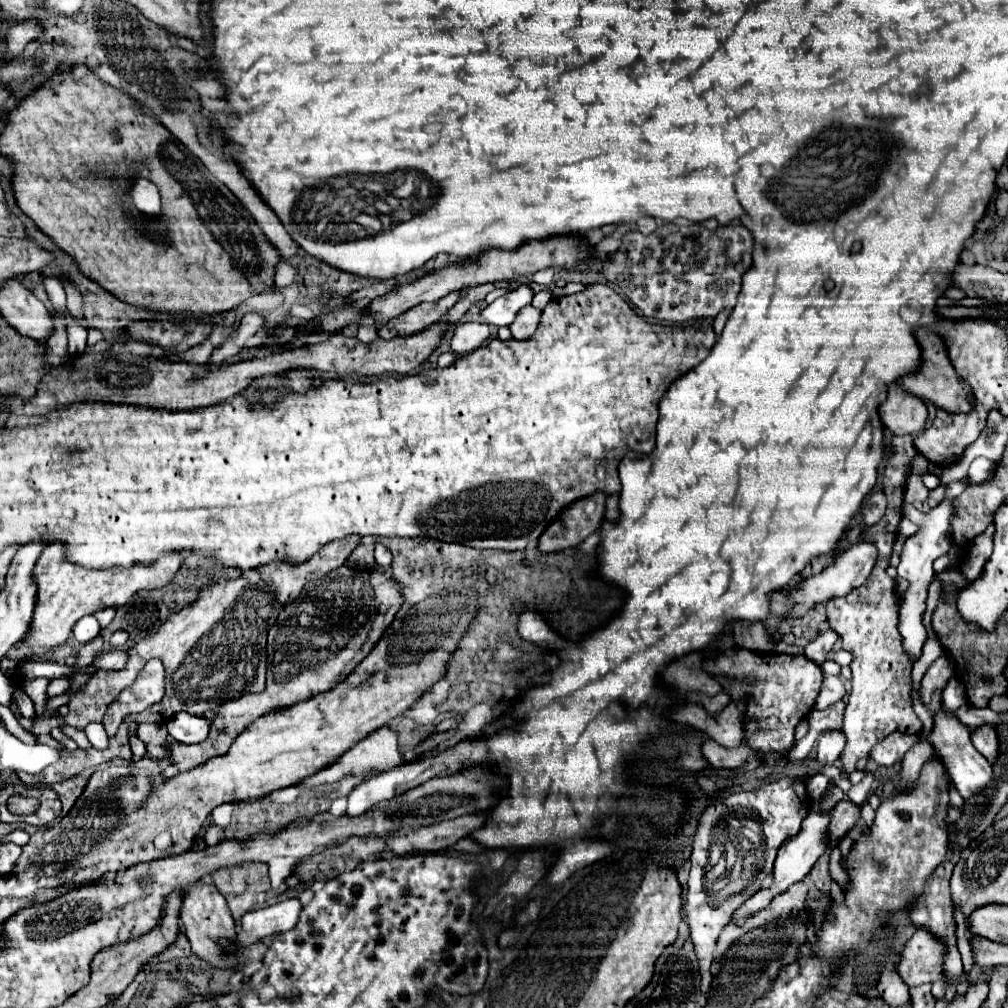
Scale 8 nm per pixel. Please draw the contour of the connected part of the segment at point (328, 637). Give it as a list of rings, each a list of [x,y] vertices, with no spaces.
[[[343,565],[327,577],[311,581],[291,605],[281,609],[275,627],[269,629],[267,689],[257,695],[241,695],[239,699],[221,703],[215,717],[209,721],[209,735],[205,741],[197,745],[171,741],[171,763],[179,771],[191,771],[227,753],[237,735],[261,715],[293,707],[345,681],[347,673],[351,673],[375,647],[399,607],[401,597],[395,581],[387,579],[377,569],[355,571]]]

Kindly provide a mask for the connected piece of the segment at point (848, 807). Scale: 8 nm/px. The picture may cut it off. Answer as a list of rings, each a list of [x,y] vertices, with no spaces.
[[[841,801],[835,805],[835,809],[831,811],[831,823],[827,827],[827,837],[829,841],[839,841],[847,835],[849,829],[853,829],[853,825],[859,819],[859,807],[851,805],[851,801]]]

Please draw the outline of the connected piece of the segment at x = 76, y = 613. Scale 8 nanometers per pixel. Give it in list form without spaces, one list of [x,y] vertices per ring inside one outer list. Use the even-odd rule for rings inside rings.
[[[47,545],[47,549],[43,549],[43,553],[39,555],[35,569],[31,573],[31,579],[37,585],[37,605],[33,611],[31,627],[29,627],[29,633],[7,651],[5,675],[9,679],[15,677],[19,663],[35,661],[35,659],[51,653],[61,643],[65,643],[73,625],[81,617],[93,615],[95,611],[101,611],[107,607],[127,605],[137,591],[143,591],[143,589],[151,591],[151,589],[171,583],[171,579],[179,571],[181,561],[185,557],[187,557],[187,553],[165,553],[155,565],[149,565],[149,567],[133,565],[131,569],[115,567],[115,569],[93,571],[93,569],[83,569],[79,565],[71,565],[71,563],[63,561],[63,549],[59,549],[59,545]]]

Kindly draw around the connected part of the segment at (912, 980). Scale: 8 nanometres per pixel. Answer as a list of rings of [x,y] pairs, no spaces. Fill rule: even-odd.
[[[917,929],[901,951],[899,975],[909,987],[931,983],[937,999],[945,997],[947,975],[943,973],[943,957],[947,947],[927,929]]]

